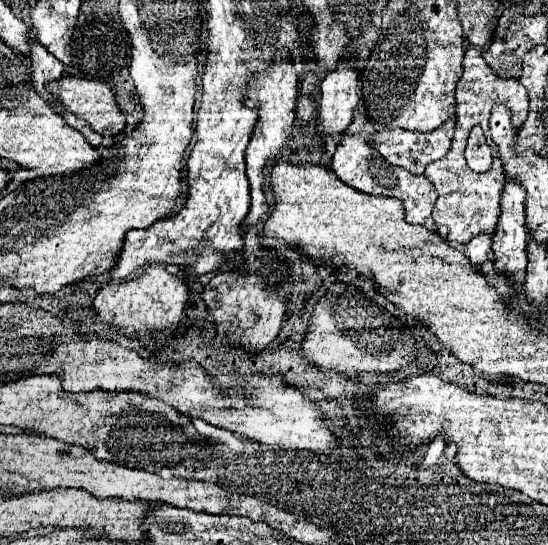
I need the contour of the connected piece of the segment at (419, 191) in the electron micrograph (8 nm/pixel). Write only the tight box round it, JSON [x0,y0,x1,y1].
[332,134,436,230]

